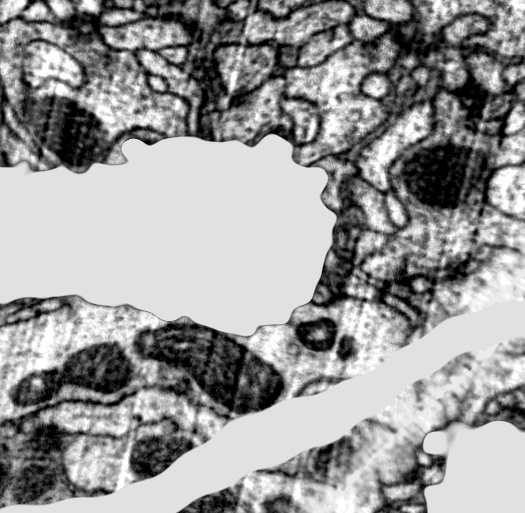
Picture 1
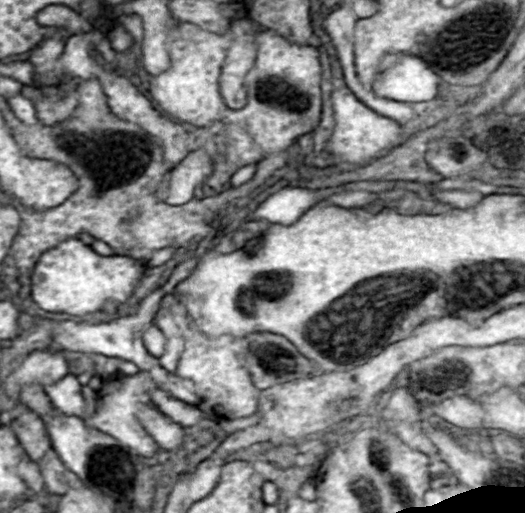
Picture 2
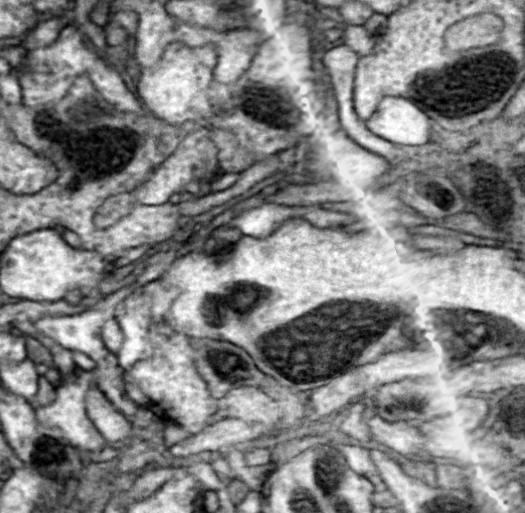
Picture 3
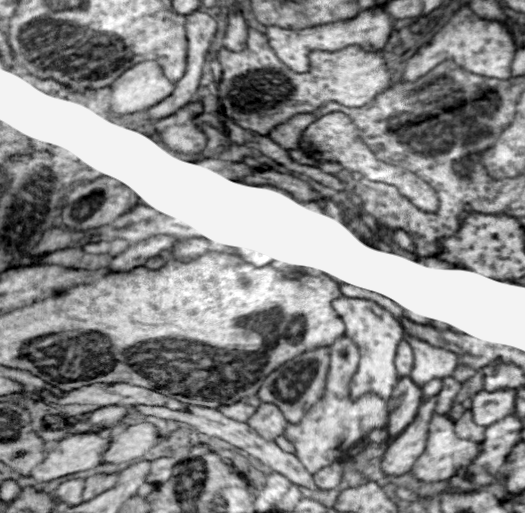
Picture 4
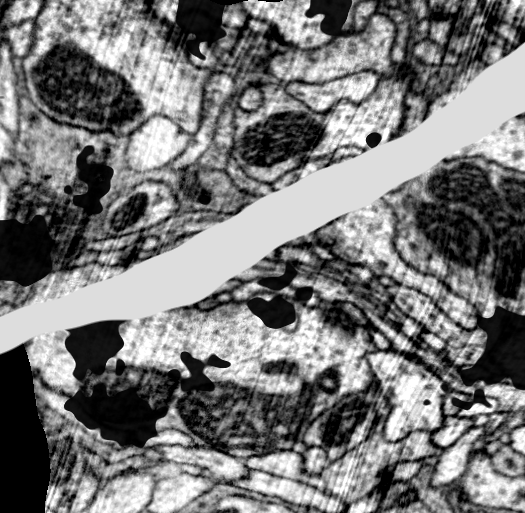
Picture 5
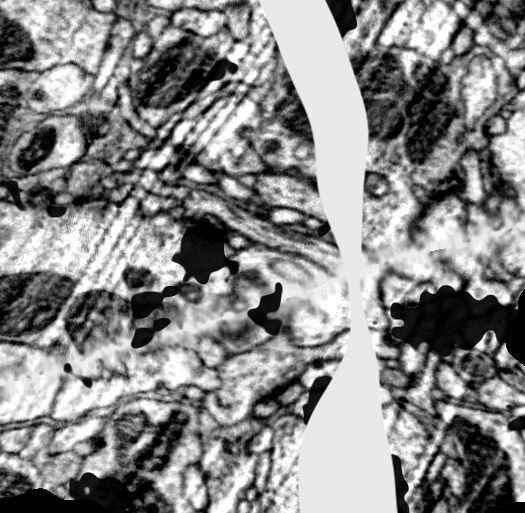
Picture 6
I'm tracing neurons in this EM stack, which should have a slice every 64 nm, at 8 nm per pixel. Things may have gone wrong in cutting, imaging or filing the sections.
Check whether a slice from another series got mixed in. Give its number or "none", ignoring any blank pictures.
none

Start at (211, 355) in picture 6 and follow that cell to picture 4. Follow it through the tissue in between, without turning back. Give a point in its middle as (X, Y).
(268, 422)

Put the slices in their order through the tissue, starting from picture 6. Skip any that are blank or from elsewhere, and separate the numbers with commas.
6, 5, 4, 3, 2, 1

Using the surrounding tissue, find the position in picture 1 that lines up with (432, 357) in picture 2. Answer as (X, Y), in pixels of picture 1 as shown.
(167, 432)

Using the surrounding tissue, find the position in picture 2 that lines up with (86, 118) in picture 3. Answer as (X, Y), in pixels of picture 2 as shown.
(101, 125)

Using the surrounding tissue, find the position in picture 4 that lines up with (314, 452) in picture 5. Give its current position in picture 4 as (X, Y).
(272, 403)

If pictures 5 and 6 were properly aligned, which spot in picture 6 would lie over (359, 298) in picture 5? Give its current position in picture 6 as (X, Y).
(220, 204)

